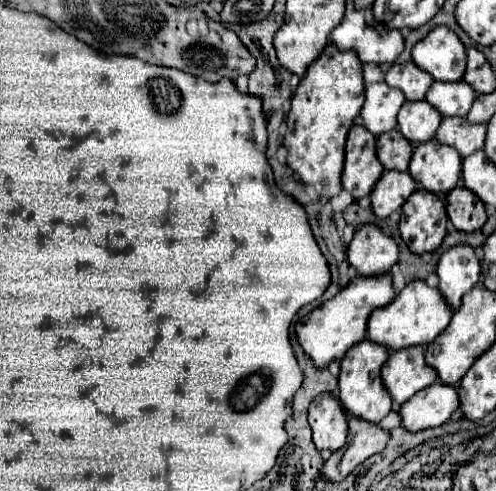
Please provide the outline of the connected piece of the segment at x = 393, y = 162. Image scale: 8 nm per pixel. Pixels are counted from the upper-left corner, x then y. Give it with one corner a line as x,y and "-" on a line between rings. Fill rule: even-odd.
388,131
382,133
378,137
376,143
376,151
378,151
378,159
386,169
396,169
396,171
406,171
410,157
412,157
412,149
414,145
398,131

